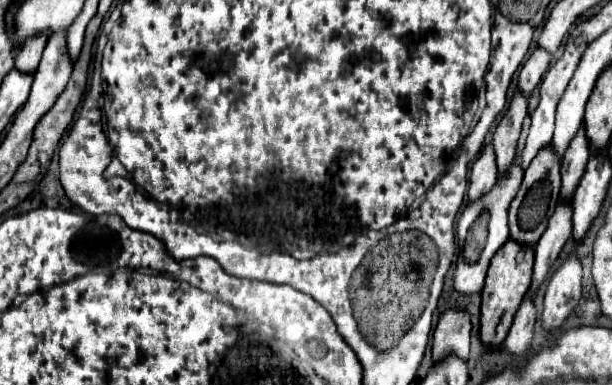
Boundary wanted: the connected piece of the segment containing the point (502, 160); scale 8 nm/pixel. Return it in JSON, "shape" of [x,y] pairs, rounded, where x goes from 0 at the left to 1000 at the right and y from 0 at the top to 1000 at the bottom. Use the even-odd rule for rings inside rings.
{"shape":[[[845,236],[828,299],[815,314],[809,351],[806,351],[806,387],[809,387],[809,423],[812,423],[815,465],[832,444],[832,434],[842,418],[845,361],[848,361],[858,304],[861,304],[861,262],[848,257],[848,236]]]}

